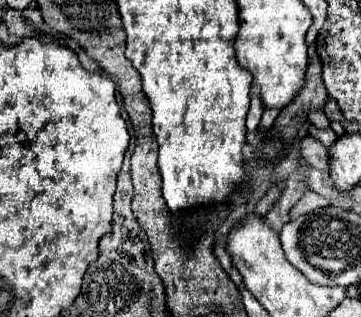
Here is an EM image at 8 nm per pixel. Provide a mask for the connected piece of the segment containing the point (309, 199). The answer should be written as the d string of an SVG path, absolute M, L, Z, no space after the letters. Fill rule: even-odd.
M306 192L300 202L290 210L290 218L298 218L298 216L304 216L308 212L314 212L318 208L324 208L324 206L332 206L330 200L326 200L324 196L316 194L316 192Z

